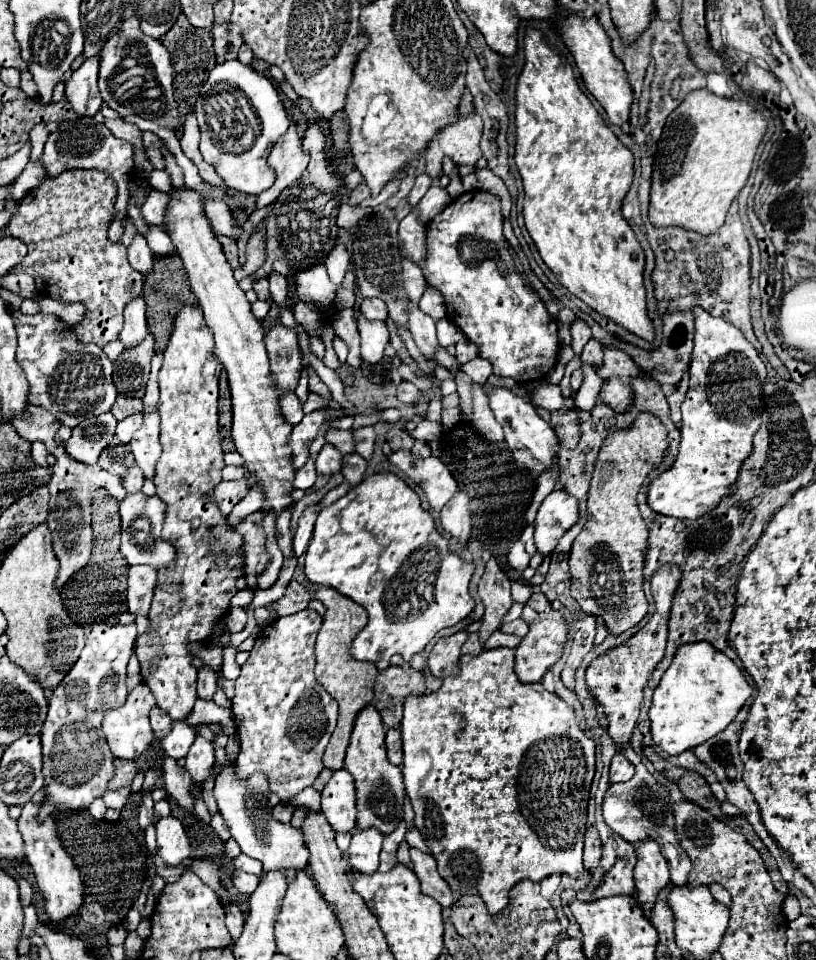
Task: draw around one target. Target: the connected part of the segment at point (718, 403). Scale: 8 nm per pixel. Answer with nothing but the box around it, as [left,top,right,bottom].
[648,307,766,519]

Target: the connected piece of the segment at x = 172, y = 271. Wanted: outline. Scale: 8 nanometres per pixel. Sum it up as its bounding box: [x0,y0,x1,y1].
[144,255,196,353]

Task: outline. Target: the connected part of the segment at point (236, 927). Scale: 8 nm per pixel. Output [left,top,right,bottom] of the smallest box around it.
[226,905,244,939]

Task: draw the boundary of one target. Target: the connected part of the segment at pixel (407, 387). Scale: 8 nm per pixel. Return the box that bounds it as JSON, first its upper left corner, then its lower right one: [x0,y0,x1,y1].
[398,381,424,405]

